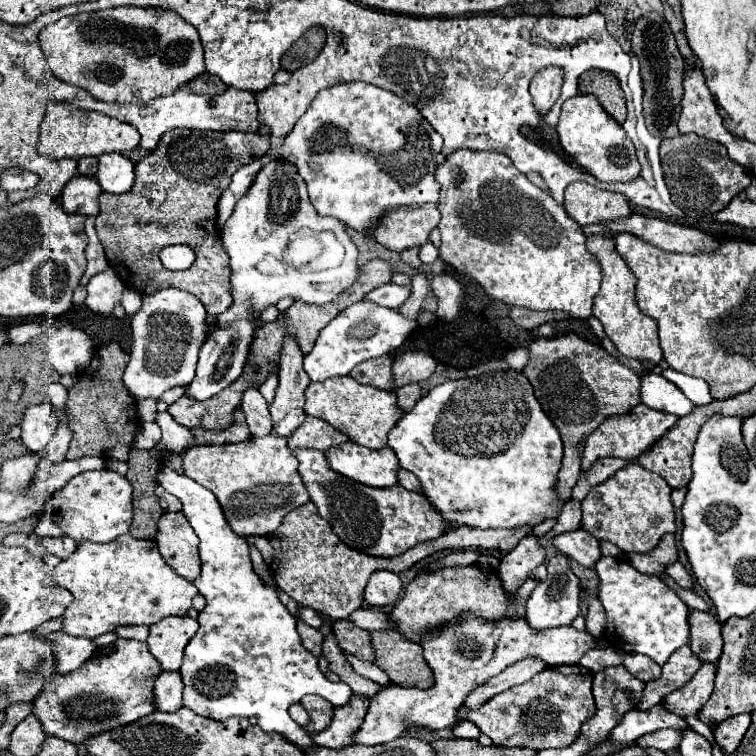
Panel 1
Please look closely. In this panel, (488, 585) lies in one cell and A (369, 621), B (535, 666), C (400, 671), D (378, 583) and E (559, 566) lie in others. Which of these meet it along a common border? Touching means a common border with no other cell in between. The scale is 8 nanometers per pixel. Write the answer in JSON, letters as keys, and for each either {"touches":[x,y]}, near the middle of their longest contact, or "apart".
{"A":{"touches":[390,620]},"B":"apart","C":{"touches":[405,638]},"D":{"touches":[398,599]},"E":{"touches":[535,587]}}

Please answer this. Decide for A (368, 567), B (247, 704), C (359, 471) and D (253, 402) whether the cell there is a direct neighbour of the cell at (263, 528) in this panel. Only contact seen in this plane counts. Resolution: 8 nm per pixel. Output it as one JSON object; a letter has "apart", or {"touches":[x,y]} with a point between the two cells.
{"A":{"touches":[285,515]},"B":{"touches":[217,501]},"C":"apart","D":{"touches":[261,436]}}

